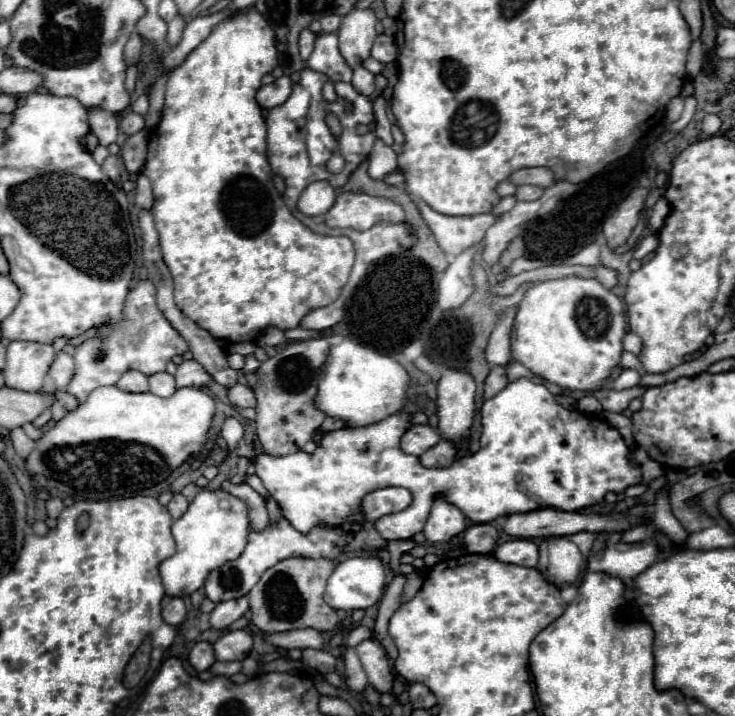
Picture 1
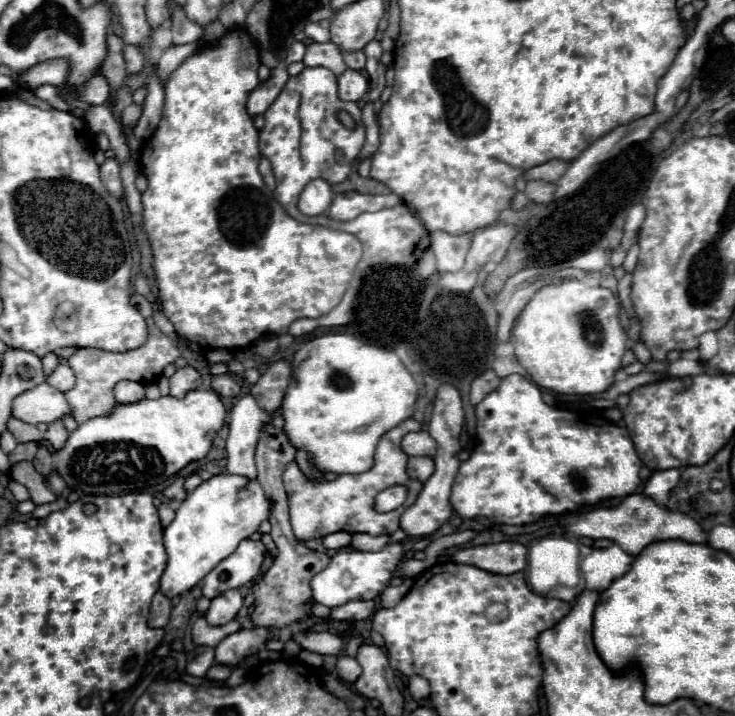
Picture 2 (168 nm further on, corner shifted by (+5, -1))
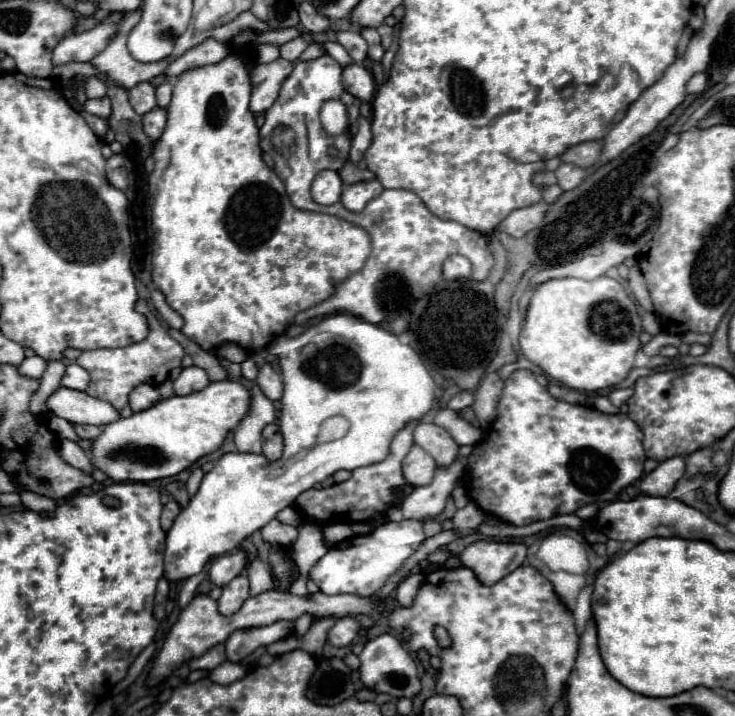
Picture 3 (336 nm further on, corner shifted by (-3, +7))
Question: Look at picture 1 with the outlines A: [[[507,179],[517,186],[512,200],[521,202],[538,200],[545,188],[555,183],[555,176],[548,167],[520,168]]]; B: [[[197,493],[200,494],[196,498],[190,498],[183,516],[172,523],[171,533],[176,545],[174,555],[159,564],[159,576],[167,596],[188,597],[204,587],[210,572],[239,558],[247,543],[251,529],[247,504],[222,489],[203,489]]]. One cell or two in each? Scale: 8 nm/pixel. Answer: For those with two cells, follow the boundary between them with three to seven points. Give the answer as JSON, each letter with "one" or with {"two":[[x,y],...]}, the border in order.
{"A":{"two":[[517,186],[520,184],[531,184],[544,189]]},"B":"one"}

